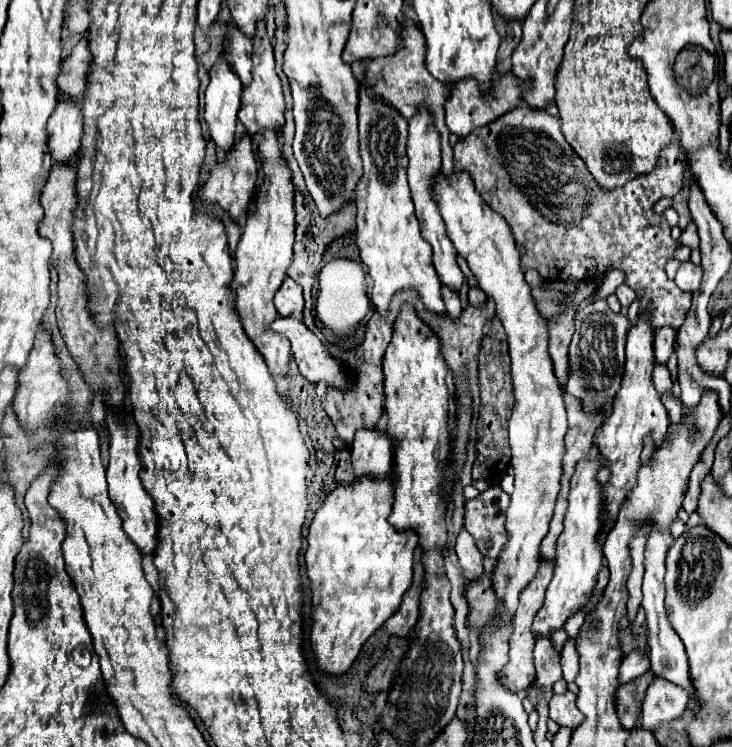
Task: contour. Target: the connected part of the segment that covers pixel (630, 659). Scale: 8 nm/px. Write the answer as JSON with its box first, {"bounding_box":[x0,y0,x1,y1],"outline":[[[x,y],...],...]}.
{"bounding_box":[619,650,650,686],"outline":[[[633,650],[621,663],[619,686],[630,682],[650,669],[650,659],[640,651]]]}

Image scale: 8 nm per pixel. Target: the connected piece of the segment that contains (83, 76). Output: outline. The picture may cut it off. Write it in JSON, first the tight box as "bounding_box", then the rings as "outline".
{"bounding_box":[57,36,93,96],"outline":[[[83,36],[79,44],[73,48],[73,52],[63,62],[63,72],[57,78],[59,90],[69,92],[69,96],[83,96],[91,62],[93,58],[89,50],[89,40],[87,36]]]}

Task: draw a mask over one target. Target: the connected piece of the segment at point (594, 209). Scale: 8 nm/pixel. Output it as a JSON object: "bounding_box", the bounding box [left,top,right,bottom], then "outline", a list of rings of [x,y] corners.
{"bounding_box":[453,106,699,330],"outline":[[[519,106],[505,112],[495,122],[473,130],[469,136],[459,138],[453,146],[453,164],[455,172],[471,174],[475,190],[483,196],[485,202],[491,204],[493,210],[497,210],[509,222],[517,244],[525,248],[525,256],[521,258],[523,270],[535,268],[545,280],[567,280],[569,276],[577,280],[591,280],[603,274],[607,266],[621,268],[625,272],[625,284],[633,286],[635,292],[643,298],[641,310],[653,304],[655,328],[673,326],[677,330],[683,324],[683,318],[691,306],[691,294],[683,292],[675,286],[673,280],[667,278],[665,264],[681,246],[699,246],[697,228],[695,224],[689,224],[683,230],[681,238],[673,240],[669,236],[669,224],[665,222],[665,218],[653,214],[653,204],[659,198],[673,196],[683,186],[683,156],[677,138],[661,152],[653,176],[637,176],[623,188],[601,192],[593,176],[587,172],[585,164],[565,142],[561,132],[561,118],[551,116],[545,110]]]}

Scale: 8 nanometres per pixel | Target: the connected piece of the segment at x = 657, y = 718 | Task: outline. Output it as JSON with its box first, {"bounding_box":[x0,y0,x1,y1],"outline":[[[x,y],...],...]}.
{"bounding_box":[641,678,689,730],"outline":[[[655,678],[645,694],[641,722],[645,728],[653,730],[659,724],[679,720],[687,708],[687,702],[689,694],[681,686],[665,678]]]}

